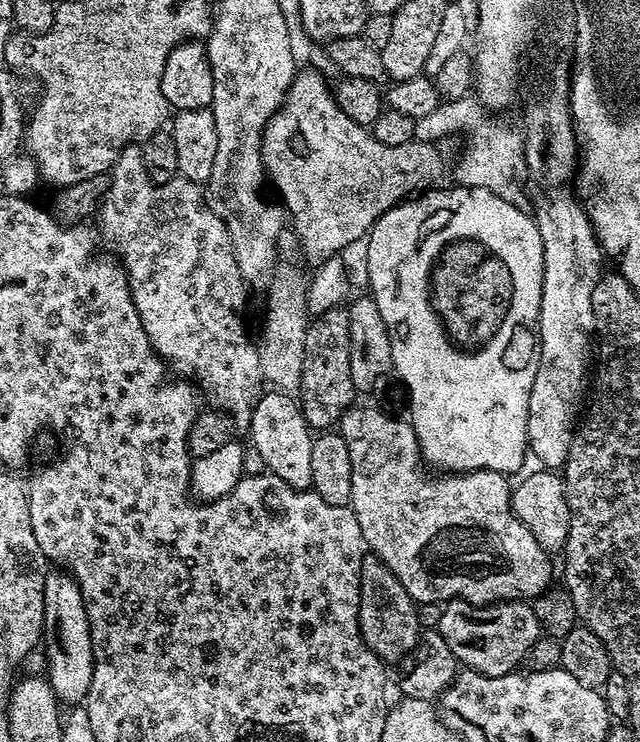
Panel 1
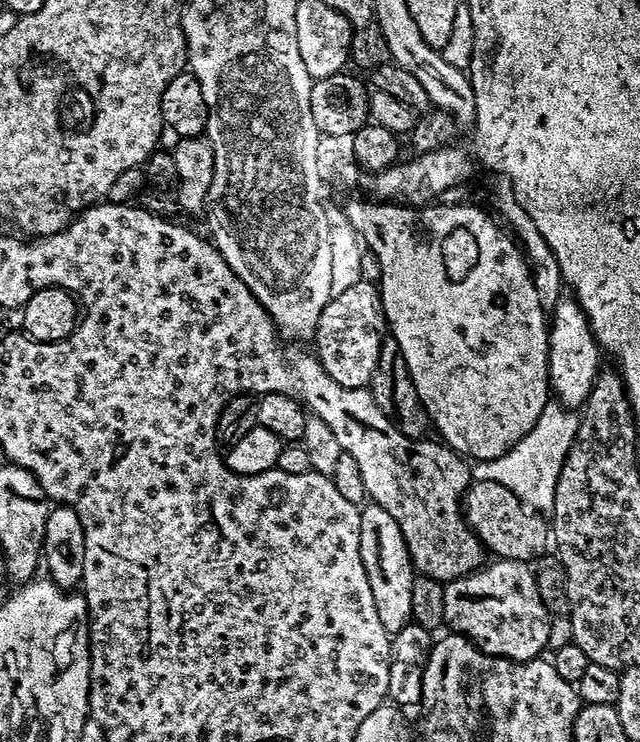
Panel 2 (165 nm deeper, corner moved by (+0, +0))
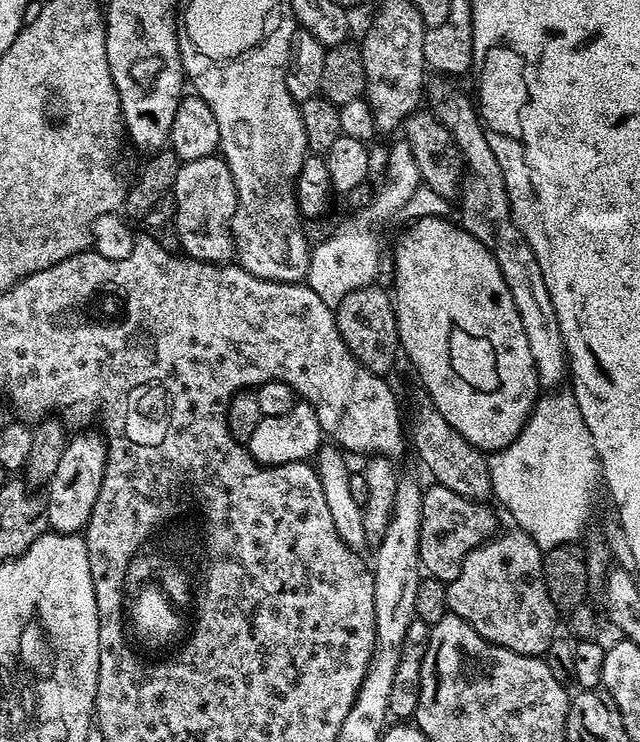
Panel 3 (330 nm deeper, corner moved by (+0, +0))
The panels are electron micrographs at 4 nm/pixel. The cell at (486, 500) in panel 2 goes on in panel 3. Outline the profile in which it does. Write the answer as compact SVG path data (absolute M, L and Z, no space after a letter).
M433 483L424 488L422 522L420 523L420 563L425 573L444 582L460 571L470 552L488 543L497 535L496 516L484 502L473 502L446 490L446 486Z

